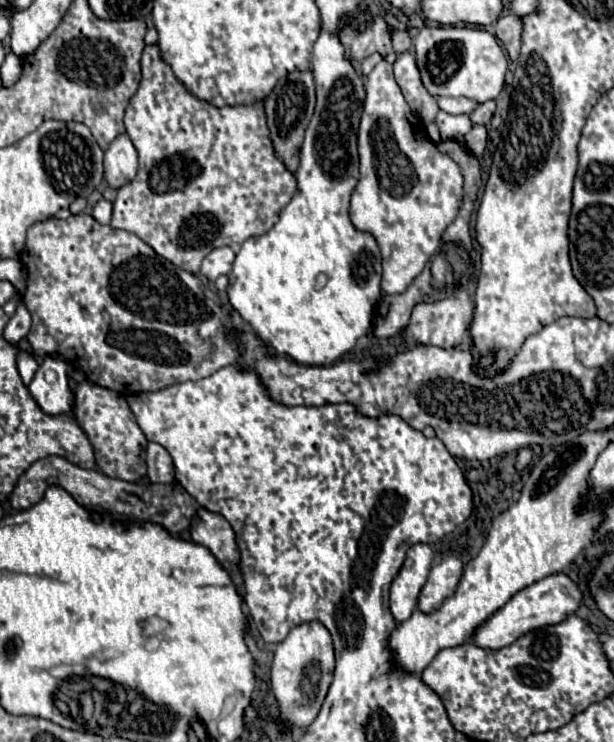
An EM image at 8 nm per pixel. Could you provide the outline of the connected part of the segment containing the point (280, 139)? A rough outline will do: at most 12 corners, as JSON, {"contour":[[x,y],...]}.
{"contour":[[311,72],[287,74],[265,116],[275,156],[295,174],[315,110]]}

